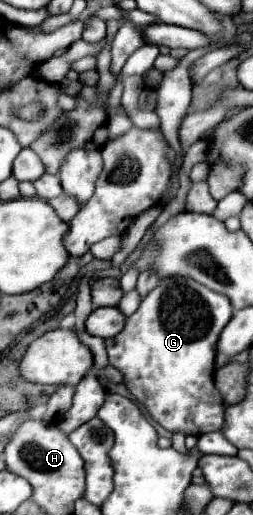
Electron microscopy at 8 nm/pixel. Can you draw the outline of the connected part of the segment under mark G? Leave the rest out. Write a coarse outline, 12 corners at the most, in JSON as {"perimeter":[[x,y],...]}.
{"perimeter":[[167,277],[105,339],[169,433],[221,431],[227,295]]}

